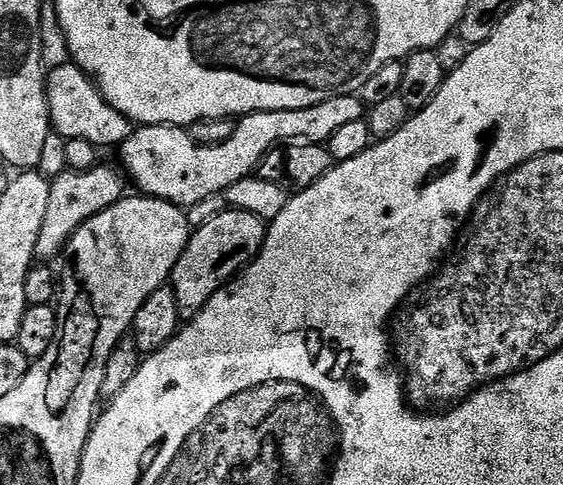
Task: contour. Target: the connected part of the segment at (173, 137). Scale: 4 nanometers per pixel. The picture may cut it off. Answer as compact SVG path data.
M350 93L325 99L325 103L317 103L313 107L249 113L238 118L233 135L229 135L225 143L216 145L199 144L181 125L140 125L132 128L129 139L118 146L118 164L125 170L130 184L132 181L142 196L190 207L252 176L272 149L288 143L326 145L333 131L348 123L364 120L364 117L362 96Z

